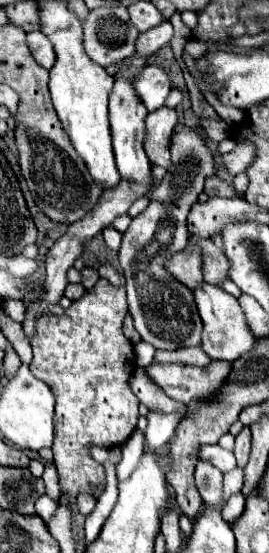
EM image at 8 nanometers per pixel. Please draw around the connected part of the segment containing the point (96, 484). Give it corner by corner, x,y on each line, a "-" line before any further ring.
100,278
92,290
86,290
78,300
70,304
70,308
62,316
38,318
36,336
32,338
34,358
30,362
30,372
46,382
56,396
56,412
54,412
54,464
60,476
62,502
76,504
78,492
88,492
100,496
104,490
104,466
94,462
88,454
88,448
104,446
112,448
128,440
128,436
136,430
138,422
138,398
128,390
128,378
136,368
136,356
132,342
122,334
122,322
128,314
126,306
126,288
112,286
108,280

